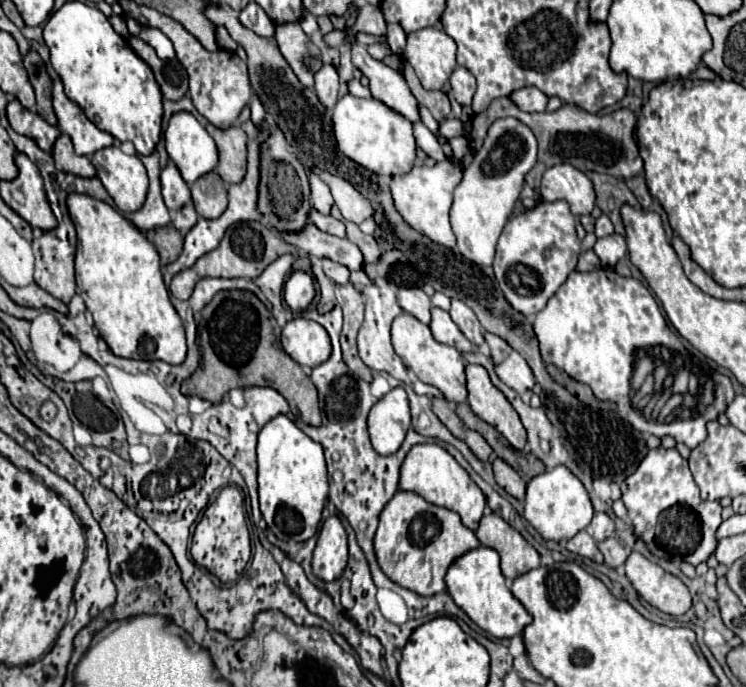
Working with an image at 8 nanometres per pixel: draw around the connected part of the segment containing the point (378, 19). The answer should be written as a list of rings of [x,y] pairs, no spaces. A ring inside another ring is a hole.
[[[369,3],[361,5],[359,13],[357,13],[357,21],[355,21],[355,27],[349,31],[349,39],[351,43],[355,41],[355,33],[357,31],[365,31],[369,35],[375,35],[375,37],[381,37],[381,35],[387,35],[387,25],[385,25],[385,19],[379,11],[379,7],[373,7]]]

